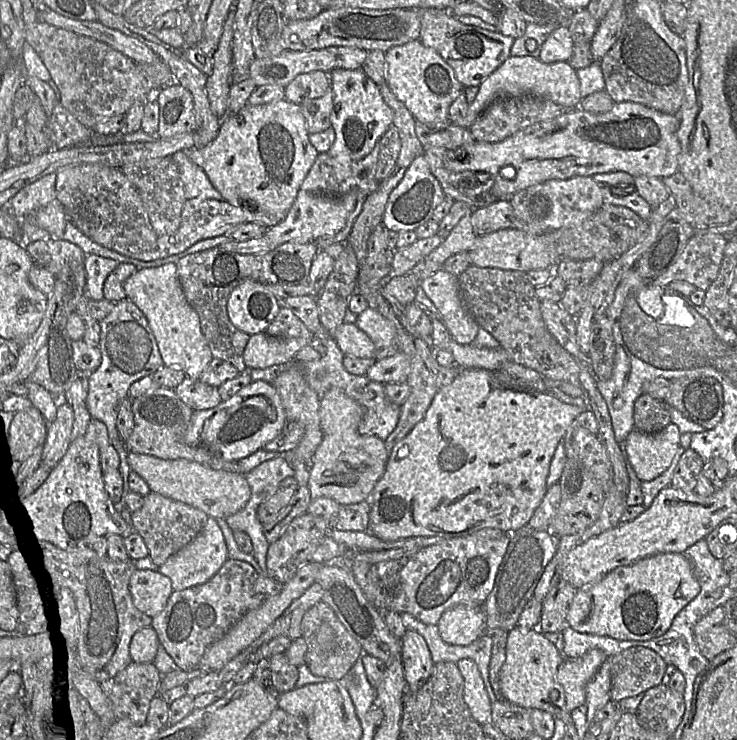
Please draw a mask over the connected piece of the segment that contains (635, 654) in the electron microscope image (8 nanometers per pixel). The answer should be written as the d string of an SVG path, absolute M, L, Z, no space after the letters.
M641 646L628 648L608 658L611 659L610 699L613 702L642 696L648 689L660 685L668 666L657 652Z

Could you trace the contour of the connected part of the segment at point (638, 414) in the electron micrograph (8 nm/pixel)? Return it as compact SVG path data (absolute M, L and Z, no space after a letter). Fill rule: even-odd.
M642 393L634 403L634 427L647 433L655 434L671 423L669 407L662 400Z

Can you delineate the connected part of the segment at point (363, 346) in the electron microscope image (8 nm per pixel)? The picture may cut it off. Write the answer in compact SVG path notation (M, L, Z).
M343 322L337 328L334 339L344 355L358 358L378 358L381 355L372 340L355 324Z

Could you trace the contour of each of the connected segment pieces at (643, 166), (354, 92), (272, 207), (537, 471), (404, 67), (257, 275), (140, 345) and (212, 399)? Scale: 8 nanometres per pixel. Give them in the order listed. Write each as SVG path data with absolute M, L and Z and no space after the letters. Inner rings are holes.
M634 102L614 103L611 110L602 114L593 114L580 108L549 121L539 122L522 129L498 143L464 143L456 151L447 150L443 159L444 167L453 172L483 172L493 177L491 193L497 200L509 200L515 193L548 180L566 180L576 176L592 177L596 174L622 171L632 177L641 175L665 178L678 171L681 146L677 138L680 121L677 115L658 112ZM514 167L513 179L504 178L501 170Z
M361 68L334 69L328 74L333 91L330 122L335 131L335 141L327 152L336 159L362 159L392 125L392 109L384 102L379 87Z
M285 99L262 105L247 104L236 113L228 113L214 140L203 148L184 152L205 171L225 201L284 217L319 154L309 142L300 105Z
M460 368L454 381L434 396L424 417L399 441L389 454L386 469L371 494L369 532L386 542L409 537L457 538L481 529L495 528L509 534L528 524L546 491L550 462L569 426L586 408L564 403L548 392L521 391L508 388L497 381L494 372L482 368Z
M419 39L393 46L385 52L385 71L389 89L407 107L416 121L434 127L444 127L450 123L448 109L464 87L455 77L453 68L435 49L423 45Z
M285 242L259 254L240 254L223 247L219 245L181 258L176 263L177 276L187 301L199 316L201 330L213 358L230 362L242 373L246 368L244 350L250 335L236 328L228 316L227 304L231 292L246 280L264 284L307 284L311 264L319 247L314 243Z
M123 299L114 303L114 308L111 313L99 322L100 325L100 341L98 348L101 351L102 361L98 369L88 374L89 393L87 397L87 407L91 414L91 417L95 420L102 421L108 431L109 441L116 449L120 456L119 470L123 477L123 493L122 499L125 502L125 496L130 491L128 485L128 477L130 472L130 466L127 461L128 450L125 447L125 443L119 437L117 431L117 415L120 403L129 398L129 388L137 380L145 377L152 376L162 366L164 366L157 340L153 334L152 329L149 326L148 320L143 312L133 303L130 299Z
M188 376L175 389L177 396L193 410L210 409L220 404L222 399L218 390L218 387Z

